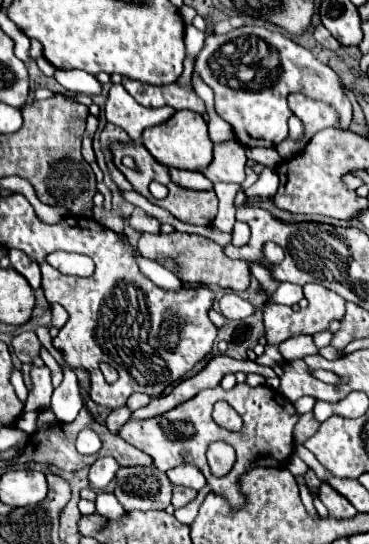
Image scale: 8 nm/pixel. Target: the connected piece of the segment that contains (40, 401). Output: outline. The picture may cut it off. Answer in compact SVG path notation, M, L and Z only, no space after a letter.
M33 366L33 368L31 368L31 380L33 380L33 390L29 392L25 410L37 410L37 412L43 412L43 410L49 408L51 392L53 392L49 368L47 368L47 366L43 366L43 368Z

